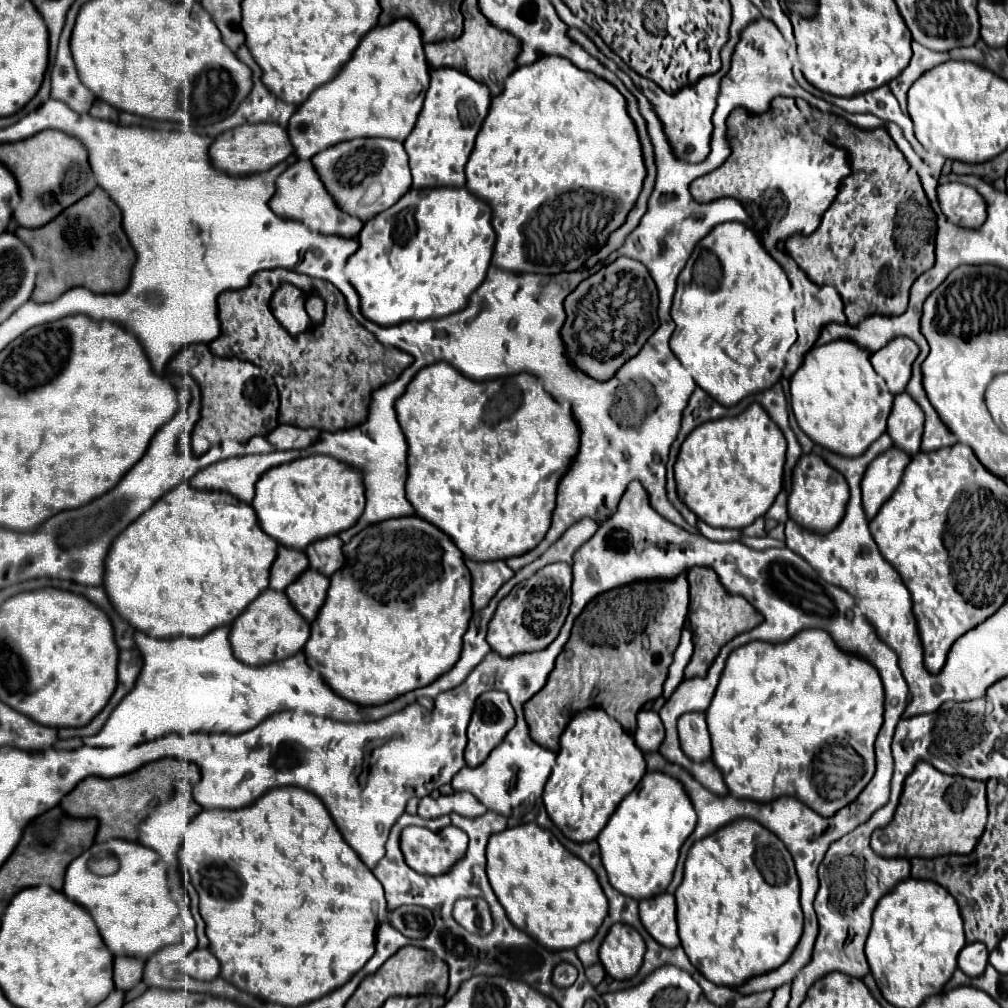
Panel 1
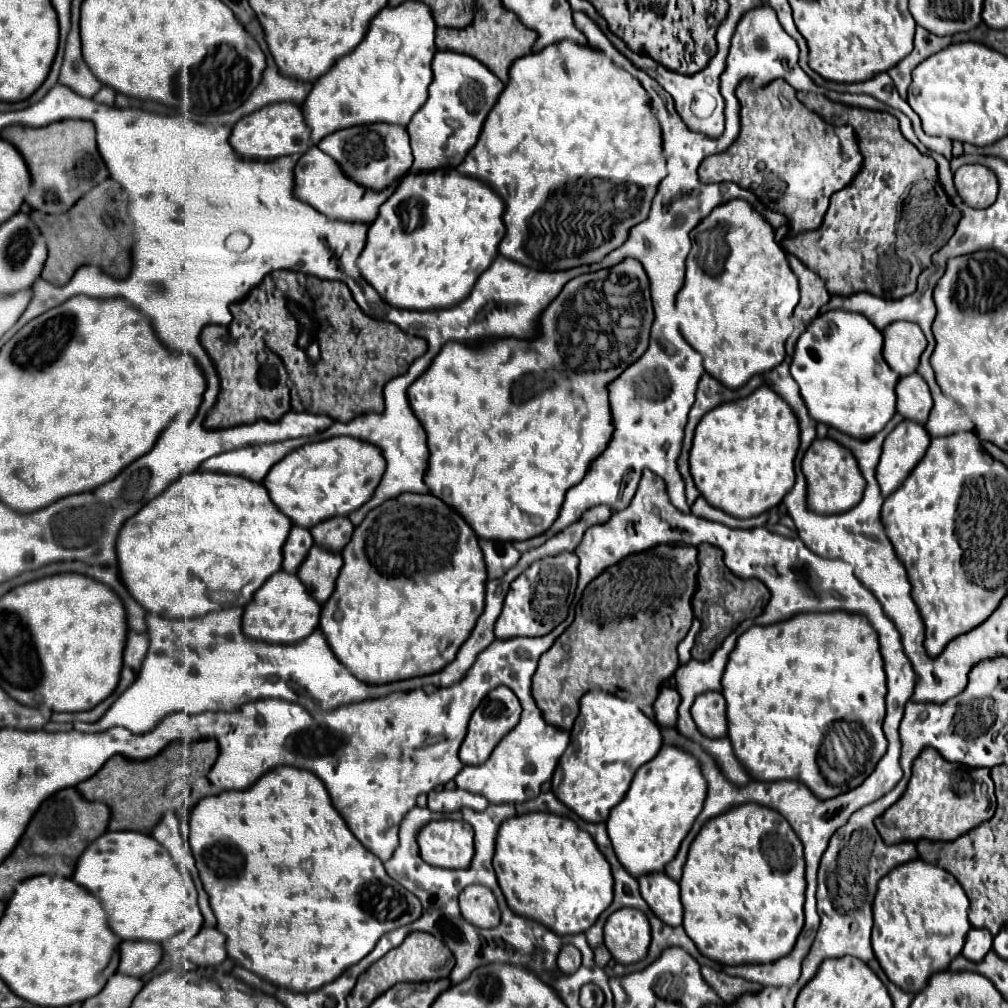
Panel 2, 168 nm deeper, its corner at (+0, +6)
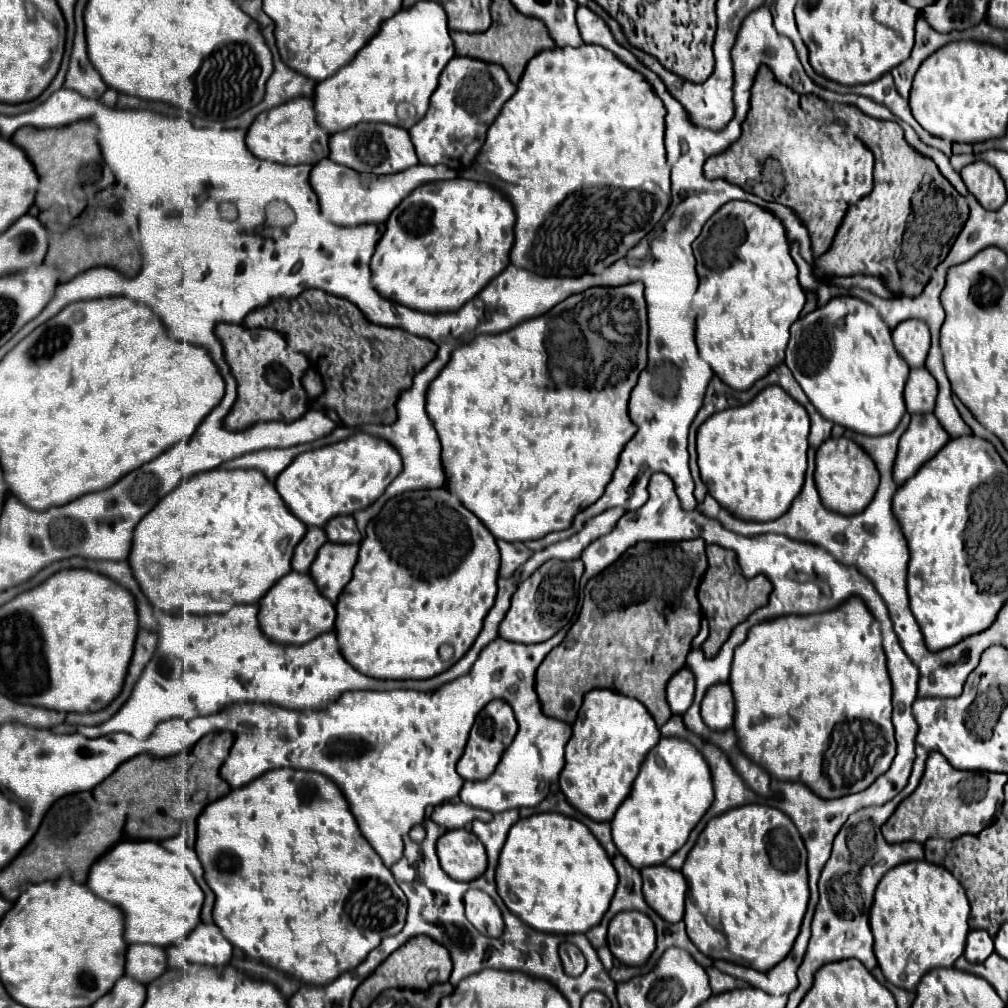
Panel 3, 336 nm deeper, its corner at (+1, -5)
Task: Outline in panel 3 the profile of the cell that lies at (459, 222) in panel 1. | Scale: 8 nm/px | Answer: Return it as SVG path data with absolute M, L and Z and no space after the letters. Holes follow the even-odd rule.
M464 178L422 184L388 216L386 230L378 240L370 262L370 282L382 298L412 310L430 314L456 312L510 264L508 254L514 244L514 220L516 216L512 204L488 184Z

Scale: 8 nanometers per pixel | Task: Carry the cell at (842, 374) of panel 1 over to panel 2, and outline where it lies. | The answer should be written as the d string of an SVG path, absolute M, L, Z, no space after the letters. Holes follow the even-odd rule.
M835 309L835 311L827 311L827 313L817 315L795 343L793 361L791 361L791 375L799 383L801 395L809 407L811 417L815 417L817 421L827 423L827 425L831 425L851 437L857 437L857 439L873 437L875 433L879 433L887 425L887 421L897 411L895 385L897 385L899 375L883 359L883 335L861 313Z

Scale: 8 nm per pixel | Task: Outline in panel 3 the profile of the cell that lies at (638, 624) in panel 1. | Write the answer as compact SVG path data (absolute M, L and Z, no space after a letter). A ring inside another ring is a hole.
M700 538L684 542L640 542L586 584L578 620L568 630L564 642L544 658L536 672L536 694L546 716L572 724L584 694L594 688L608 688L640 700L658 728L668 722L672 712L666 702L666 684L680 672L680 668L684 668L690 642L700 630L702 616L696 590L708 566L704 548L706 544Z

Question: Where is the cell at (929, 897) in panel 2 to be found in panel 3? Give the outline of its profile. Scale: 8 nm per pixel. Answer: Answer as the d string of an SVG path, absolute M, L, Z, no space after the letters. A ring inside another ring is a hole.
M924 860L892 868L878 884L870 910L874 954L888 982L916 992L922 976L934 968L952 968L964 954L970 904L964 888L942 866Z

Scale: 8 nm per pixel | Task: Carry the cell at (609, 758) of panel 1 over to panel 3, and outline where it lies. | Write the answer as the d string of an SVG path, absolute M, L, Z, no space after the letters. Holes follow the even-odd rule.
M592 690L584 696L584 704L572 724L566 766L560 772L560 790L578 812L592 820L608 822L630 794L642 762L658 742L660 730L638 700L612 690Z

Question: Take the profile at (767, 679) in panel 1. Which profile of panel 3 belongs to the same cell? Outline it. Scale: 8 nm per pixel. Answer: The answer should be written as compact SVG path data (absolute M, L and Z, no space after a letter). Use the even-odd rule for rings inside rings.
M860 598L846 600L846 604L830 612L782 616L752 626L744 644L734 650L728 684L736 706L734 730L738 732L738 746L780 782L798 782L802 778L802 784L818 792L820 798L832 800L866 790L890 768L896 756L890 720L892 686L882 650L882 634Z

